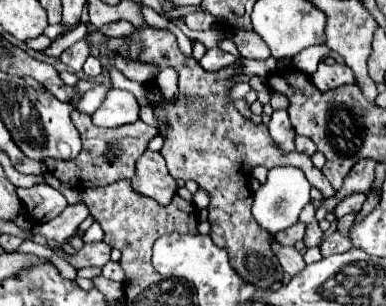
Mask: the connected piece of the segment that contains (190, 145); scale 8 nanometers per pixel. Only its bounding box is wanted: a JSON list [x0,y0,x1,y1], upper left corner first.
[128,27,336,287]

